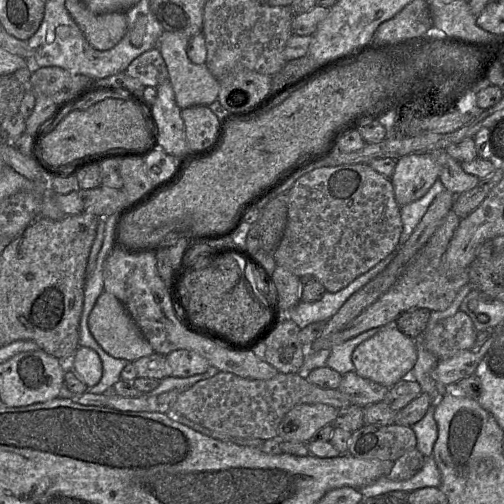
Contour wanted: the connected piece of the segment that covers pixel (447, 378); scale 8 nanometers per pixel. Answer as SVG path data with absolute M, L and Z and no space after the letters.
M464 350L448 359L438 360L432 377L437 382L451 387L459 380L473 375L483 356L479 355L479 352Z

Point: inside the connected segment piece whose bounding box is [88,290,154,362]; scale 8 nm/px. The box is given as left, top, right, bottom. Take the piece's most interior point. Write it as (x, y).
(109, 322)

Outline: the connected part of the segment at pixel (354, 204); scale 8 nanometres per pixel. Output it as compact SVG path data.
M349 164L336 167L320 167L310 171L299 178L289 190L288 218L282 241L274 253L277 266L282 266L297 277L311 276L320 281L327 291L335 293L354 281L360 275L366 273L379 262L389 256L398 246L403 224L401 220L401 208L398 205L394 188L390 178L376 172L368 164Z

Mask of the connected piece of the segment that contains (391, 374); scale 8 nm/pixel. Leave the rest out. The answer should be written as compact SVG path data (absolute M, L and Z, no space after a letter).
M394 323L377 329L376 334L354 349L352 362L359 376L390 389L401 379L410 376L418 357L416 340L401 332Z

